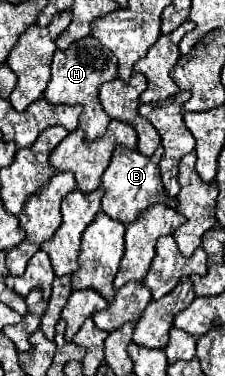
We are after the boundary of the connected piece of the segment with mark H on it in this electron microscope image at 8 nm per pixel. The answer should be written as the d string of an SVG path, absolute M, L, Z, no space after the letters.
M86 36L74 42L68 50L58 50L54 54L52 78L48 82L44 98L50 100L52 104L80 104L82 106L80 128L86 132L86 140L96 140L96 136L102 136L106 132L106 126L112 120L98 102L98 90L104 82L116 76L118 76L116 56L108 48L104 48L94 36Z

